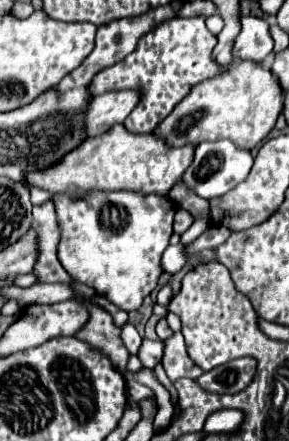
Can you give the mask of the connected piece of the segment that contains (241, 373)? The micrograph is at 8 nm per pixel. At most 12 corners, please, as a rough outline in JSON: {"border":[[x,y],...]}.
{"border":[[232,359],[196,383],[210,393],[238,393],[256,373],[256,359]]}

